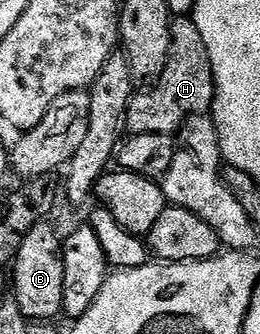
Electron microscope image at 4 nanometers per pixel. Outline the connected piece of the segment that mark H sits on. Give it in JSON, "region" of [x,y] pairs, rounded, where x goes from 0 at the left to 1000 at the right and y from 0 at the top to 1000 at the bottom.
{"region":[[[735,48],[662,57],[658,159],[627,216],[569,263],[581,263],[569,275],[523,272],[488,320],[485,392],[504,407],[673,401],[735,347],[788,347],[815,332],[827,305],[819,198],[773,90],[758,90]]]}

